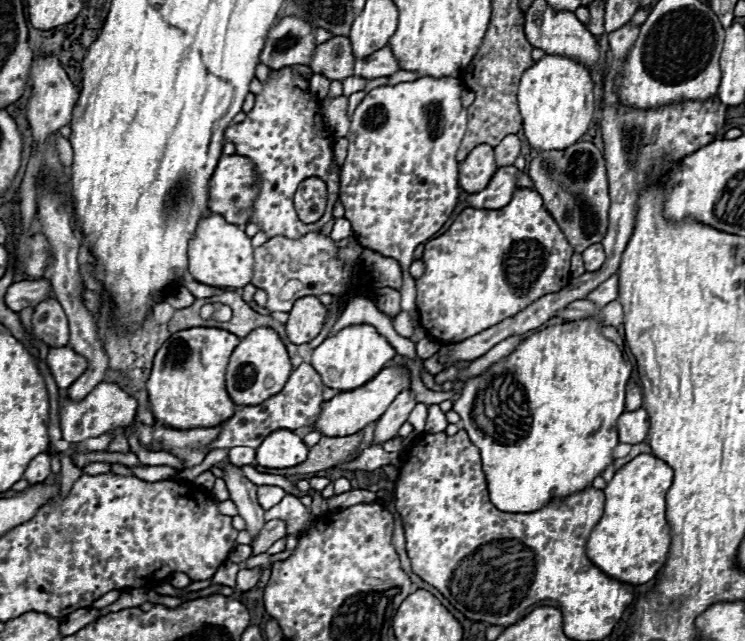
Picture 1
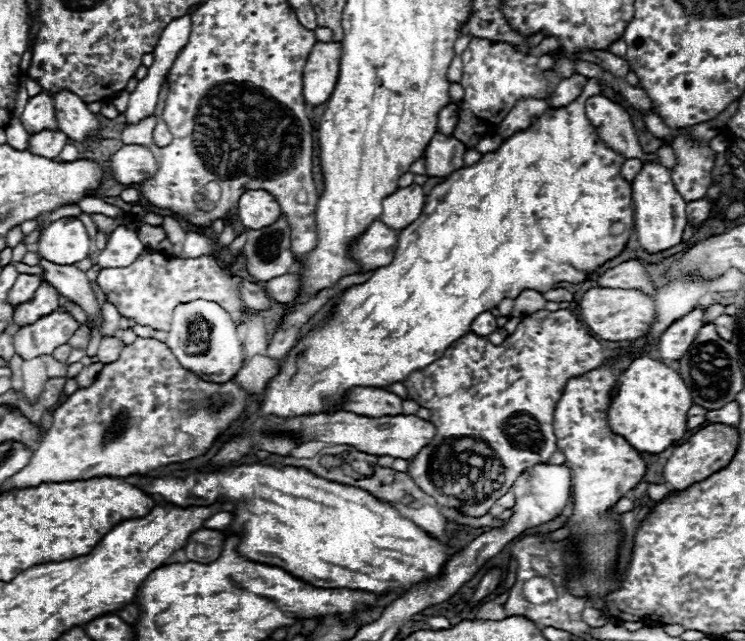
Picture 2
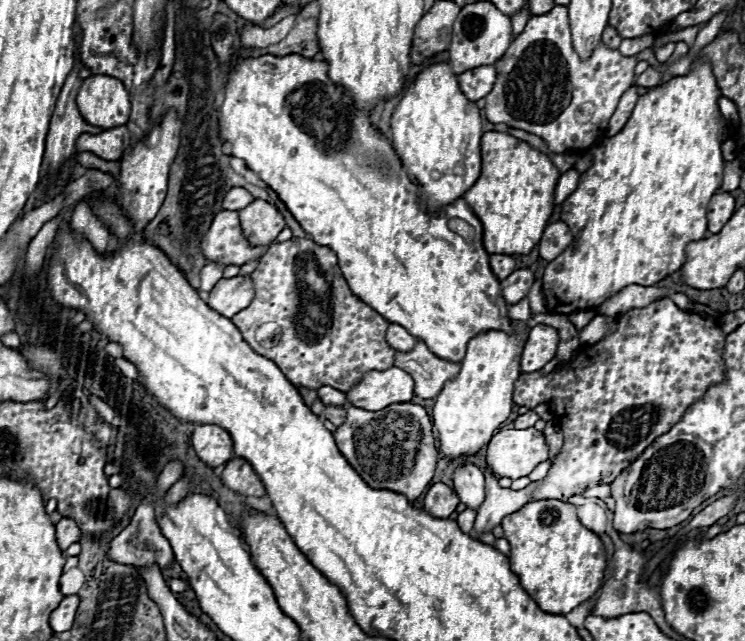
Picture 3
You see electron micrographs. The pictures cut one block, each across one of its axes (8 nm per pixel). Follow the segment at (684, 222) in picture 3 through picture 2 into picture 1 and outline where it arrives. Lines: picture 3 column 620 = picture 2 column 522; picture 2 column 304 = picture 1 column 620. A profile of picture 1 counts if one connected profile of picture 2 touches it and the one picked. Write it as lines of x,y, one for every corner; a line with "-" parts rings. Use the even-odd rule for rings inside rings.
582,318
582,320
572,320
566,324
546,326
538,332
530,334
528,338
524,338
516,346
516,350
512,354
508,354
500,362
492,364
484,374
480,374
476,378
468,378
468,382
464,382
462,392
454,404
454,410
460,414
464,430
468,432
470,440
480,448
482,468
484,468
484,474
488,480
492,504
502,512
534,512
534,510
542,508
550,498
568,496
572,492
578,492
578,490
592,486
592,480
596,476
600,476
604,472
604,468
610,466
614,460
612,448
618,444
616,420
624,412
624,392
626,392
626,384
630,380
630,374
632,374
632,364
628,360
624,360
624,340
618,334
618,330
610,324
604,324
602,320

